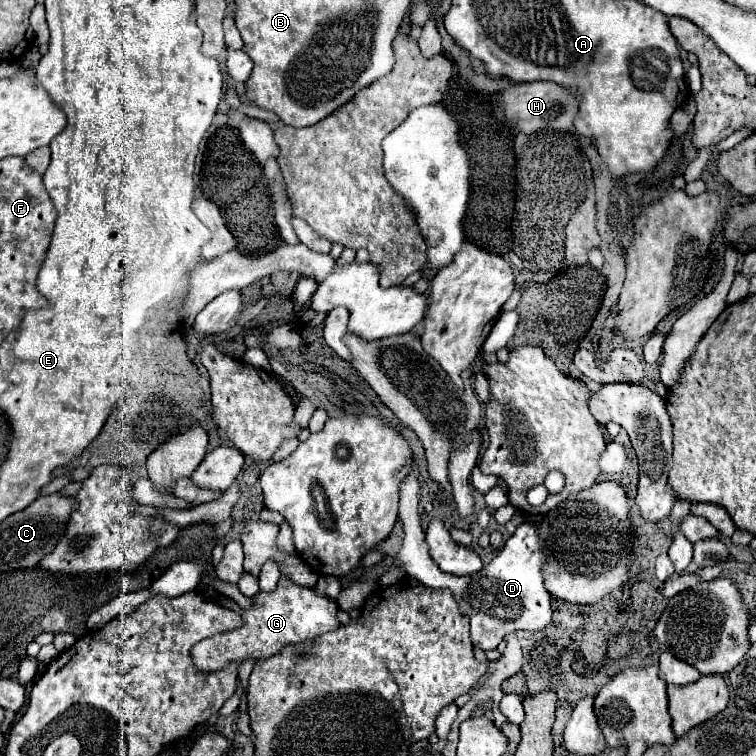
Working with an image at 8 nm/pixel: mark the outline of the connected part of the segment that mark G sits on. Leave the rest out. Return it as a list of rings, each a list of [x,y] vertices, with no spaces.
[[[281,575],[275,591],[271,593],[261,591],[255,597],[251,597],[251,607],[241,611],[243,619],[241,627],[229,633],[217,633],[209,639],[203,639],[191,649],[193,665],[201,673],[215,673],[227,667],[227,663],[241,665],[247,659],[259,661],[273,657],[281,653],[281,649],[287,645],[311,645],[319,635],[341,627],[337,611],[339,605],[329,597],[323,597],[309,587],[295,585],[293,581],[289,581],[289,577]]]

